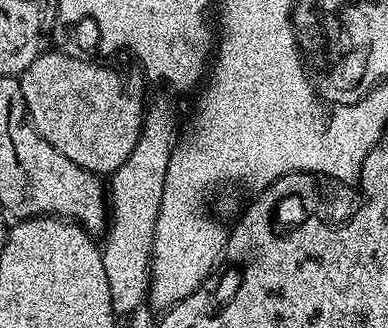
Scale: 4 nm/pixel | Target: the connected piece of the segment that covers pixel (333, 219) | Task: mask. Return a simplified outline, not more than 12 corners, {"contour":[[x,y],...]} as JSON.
{"contour":[[365,171],[274,195],[278,233],[345,231],[370,202]]}

